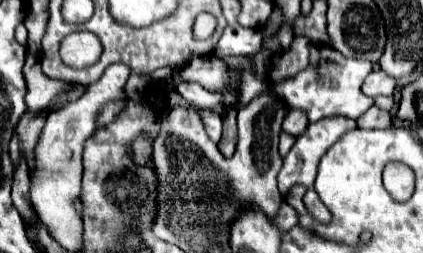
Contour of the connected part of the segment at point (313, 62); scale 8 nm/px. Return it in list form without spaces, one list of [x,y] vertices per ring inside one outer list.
[[[314,44],[310,48],[310,64],[306,70],[298,72],[296,76],[284,78],[280,82],[272,82],[272,92],[280,98],[284,98],[290,108],[304,110],[308,116],[308,122],[316,122],[320,118],[329,116],[346,116],[346,118],[358,118],[372,106],[372,98],[368,98],[362,92],[362,82],[372,71],[372,63],[367,60],[352,60],[344,58],[340,52],[330,50],[330,46]]]

